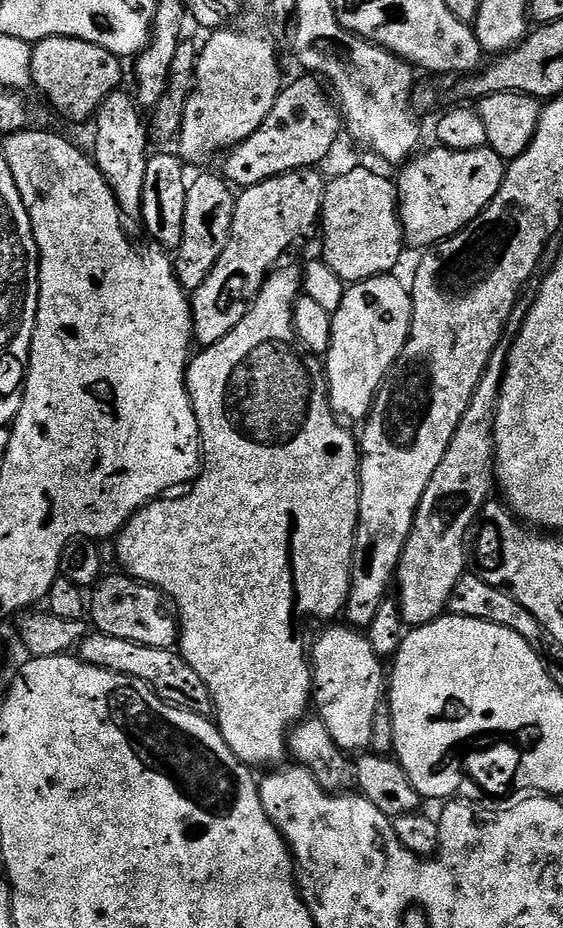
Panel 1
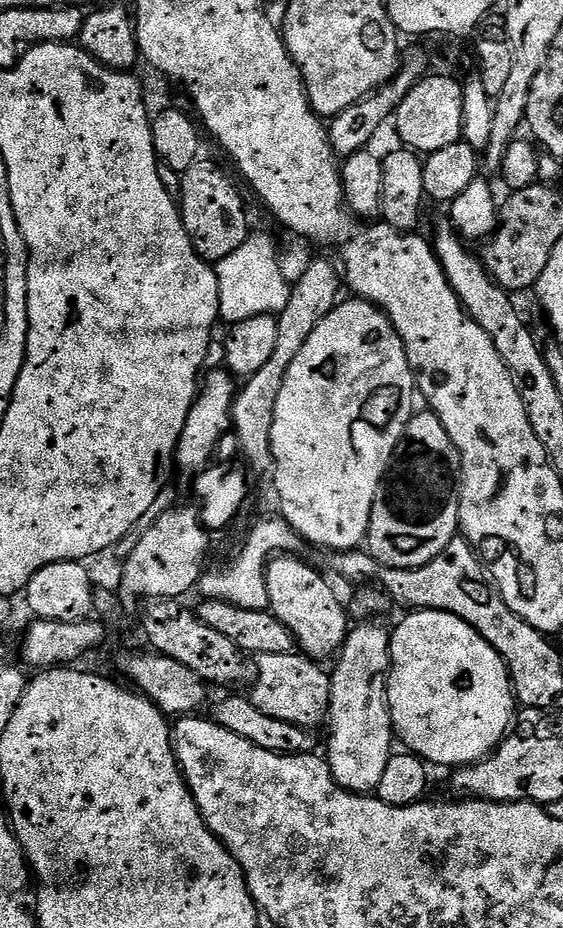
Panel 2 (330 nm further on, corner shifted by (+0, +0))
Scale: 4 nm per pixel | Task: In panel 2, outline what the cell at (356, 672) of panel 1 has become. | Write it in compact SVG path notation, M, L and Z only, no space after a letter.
M280 554L268 561L268 606L290 630L303 655L317 661L335 657L350 631L347 607L336 597L336 592L308 564L296 560L295 555Z

